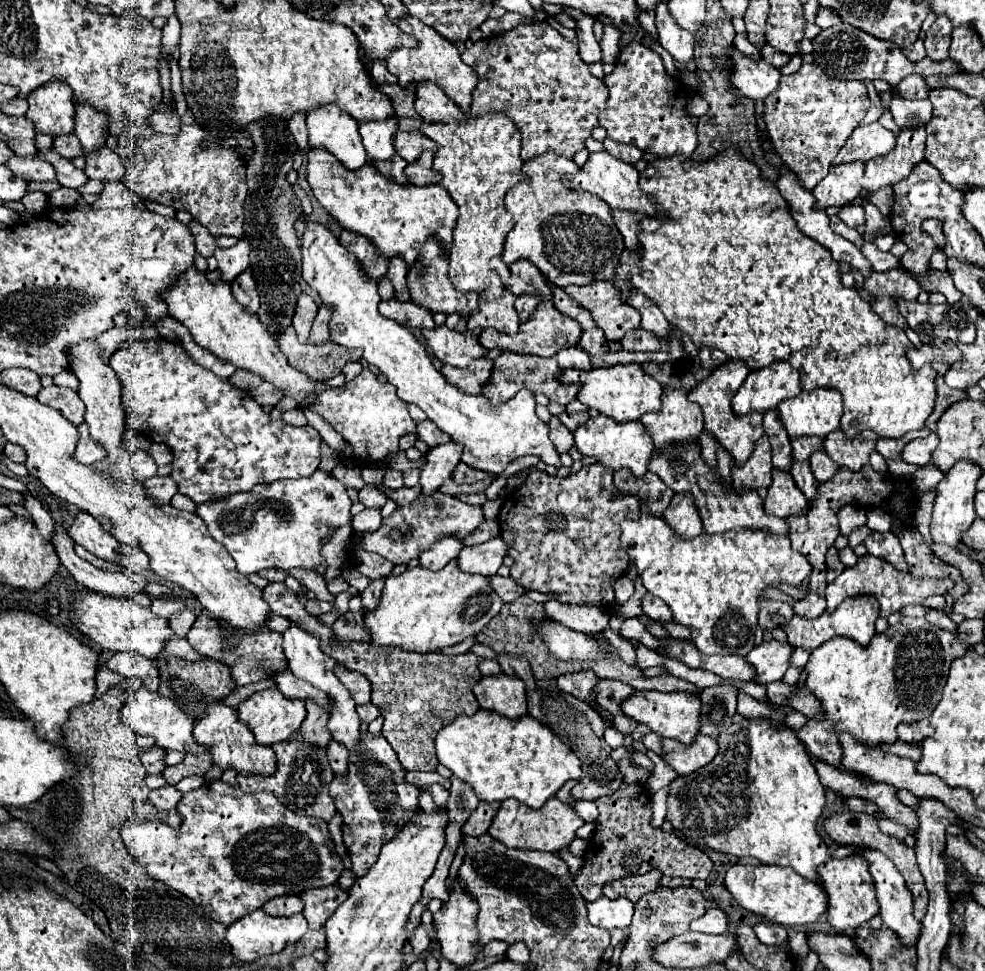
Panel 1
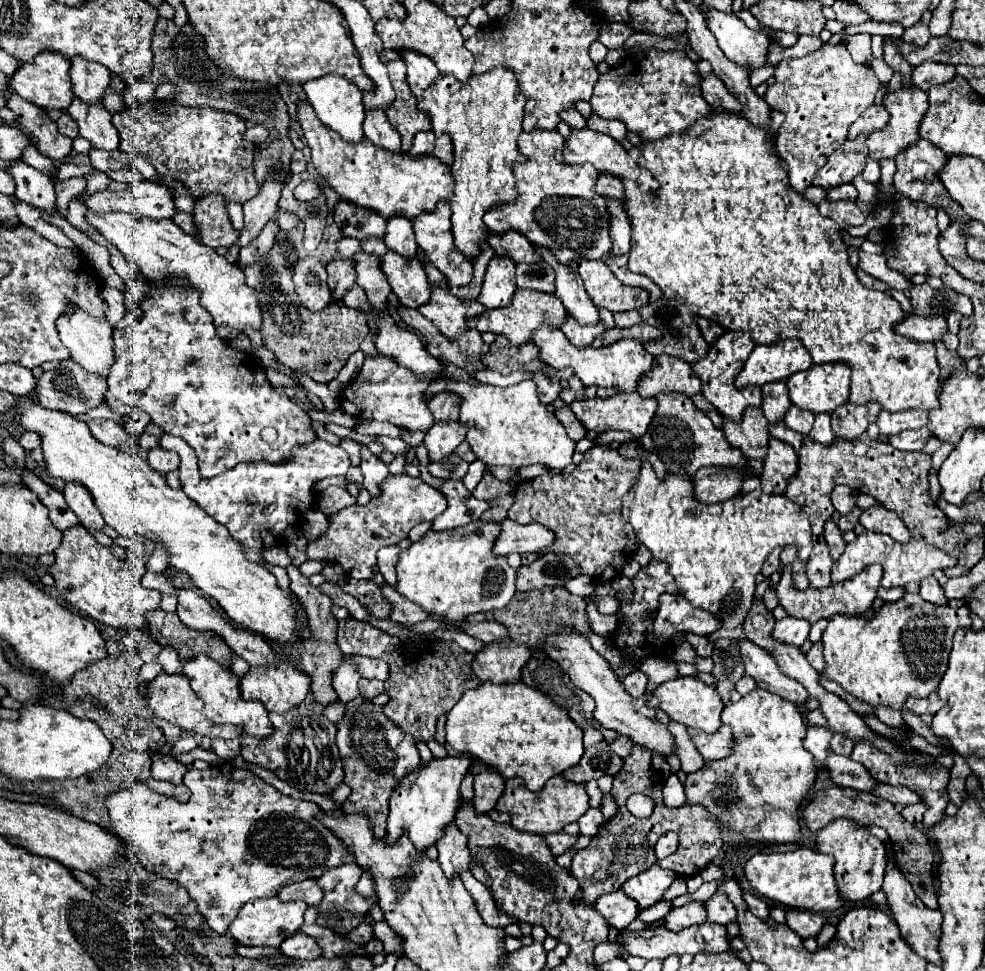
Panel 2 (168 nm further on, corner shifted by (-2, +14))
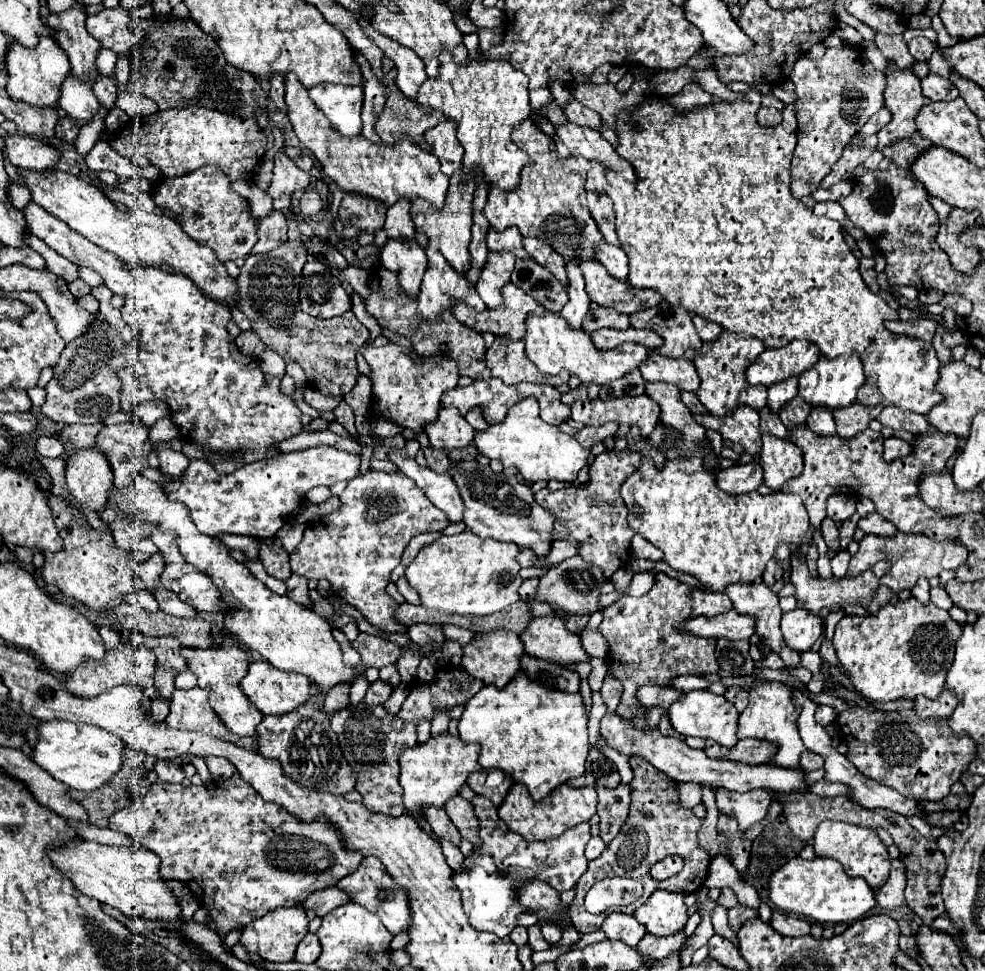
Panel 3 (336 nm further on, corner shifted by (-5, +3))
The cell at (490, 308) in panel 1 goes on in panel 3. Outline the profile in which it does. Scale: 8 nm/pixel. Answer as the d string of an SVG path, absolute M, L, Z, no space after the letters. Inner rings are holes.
M489 252L487 262L481 270L481 276L475 284L479 296L487 304L487 308L499 308L501 304L501 288L509 282L513 272L515 256L511 252Z

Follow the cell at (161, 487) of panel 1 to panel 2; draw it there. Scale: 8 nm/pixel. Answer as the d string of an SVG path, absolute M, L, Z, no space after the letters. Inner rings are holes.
M154 447L148 453L148 465L154 471L158 471L160 475L168 475L172 471L178 471L178 457L176 457L176 453L170 453L170 451L164 451L160 447Z

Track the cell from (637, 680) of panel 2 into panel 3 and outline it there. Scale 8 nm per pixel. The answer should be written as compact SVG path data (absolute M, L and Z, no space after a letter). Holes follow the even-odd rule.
M643 686L639 688L639 700L643 700L643 704L647 706L661 706L665 710L669 710L669 706L673 702L677 702L681 698L681 690L675 688L665 688L665 686Z

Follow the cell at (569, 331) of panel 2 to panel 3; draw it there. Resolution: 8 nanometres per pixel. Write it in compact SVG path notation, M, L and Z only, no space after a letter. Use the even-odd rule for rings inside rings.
M567 260L567 292L569 292L569 302L565 304L565 308L561 310L561 316L575 328L581 330L581 322L583 316L589 312L589 296L585 292L585 282L583 282L583 274L579 268L577 260Z

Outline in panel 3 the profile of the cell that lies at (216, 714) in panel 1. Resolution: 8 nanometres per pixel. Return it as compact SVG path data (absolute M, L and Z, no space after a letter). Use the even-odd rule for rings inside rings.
M225 636L225 640L221 644L213 644L207 650L201 648L183 648L183 656L187 660L189 670L197 676L199 686L201 688L209 688L209 700L211 706L215 708L215 712L219 714L219 718L223 720L223 724L239 736L249 736L255 734L255 728L259 724L259 720L263 718L263 714L259 712L259 708L255 708L251 704L251 700L247 700L247 696L241 692L239 682L247 672L249 666L249 652L245 652L243 648L239 648L239 642Z

